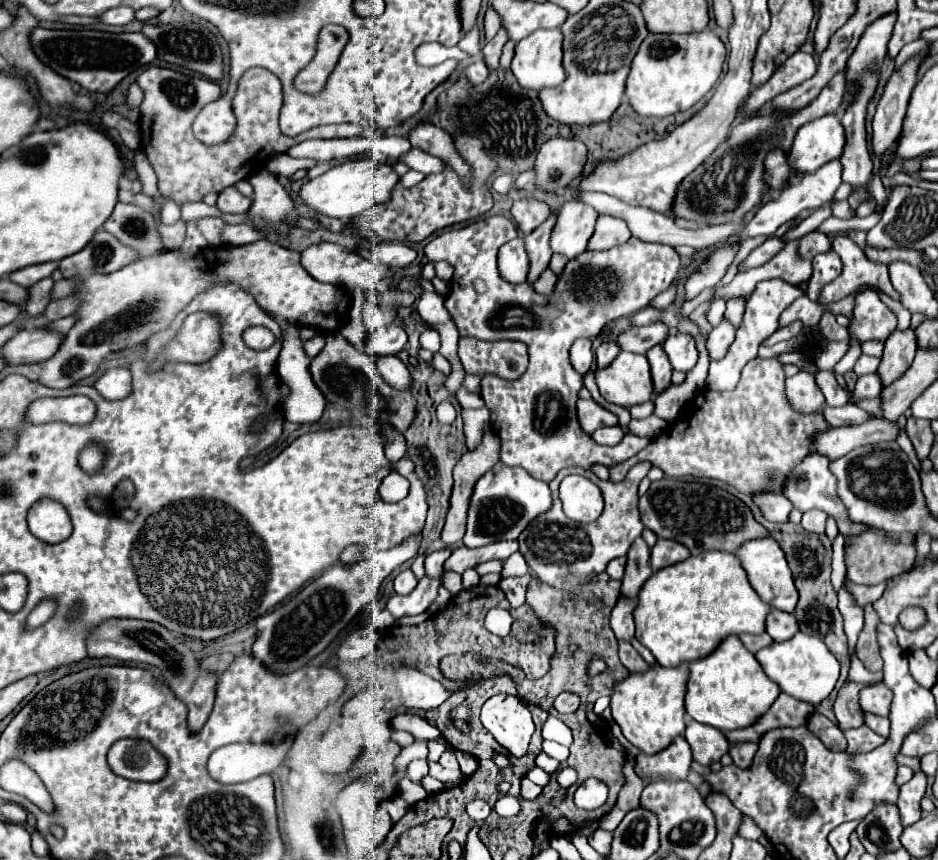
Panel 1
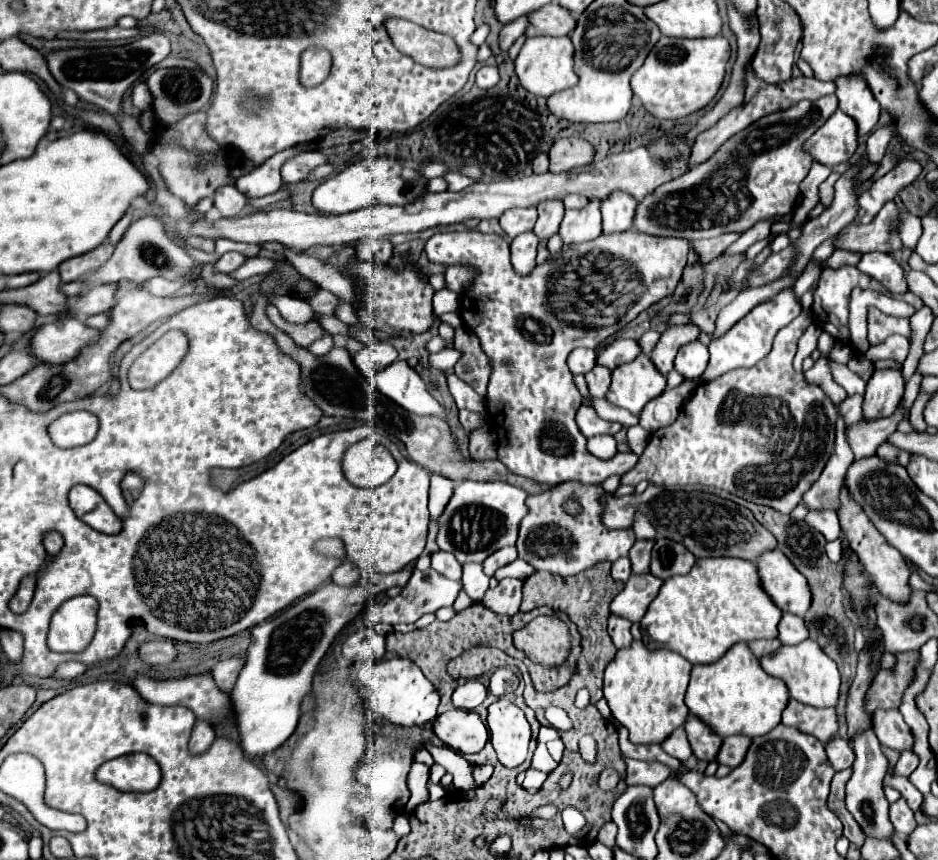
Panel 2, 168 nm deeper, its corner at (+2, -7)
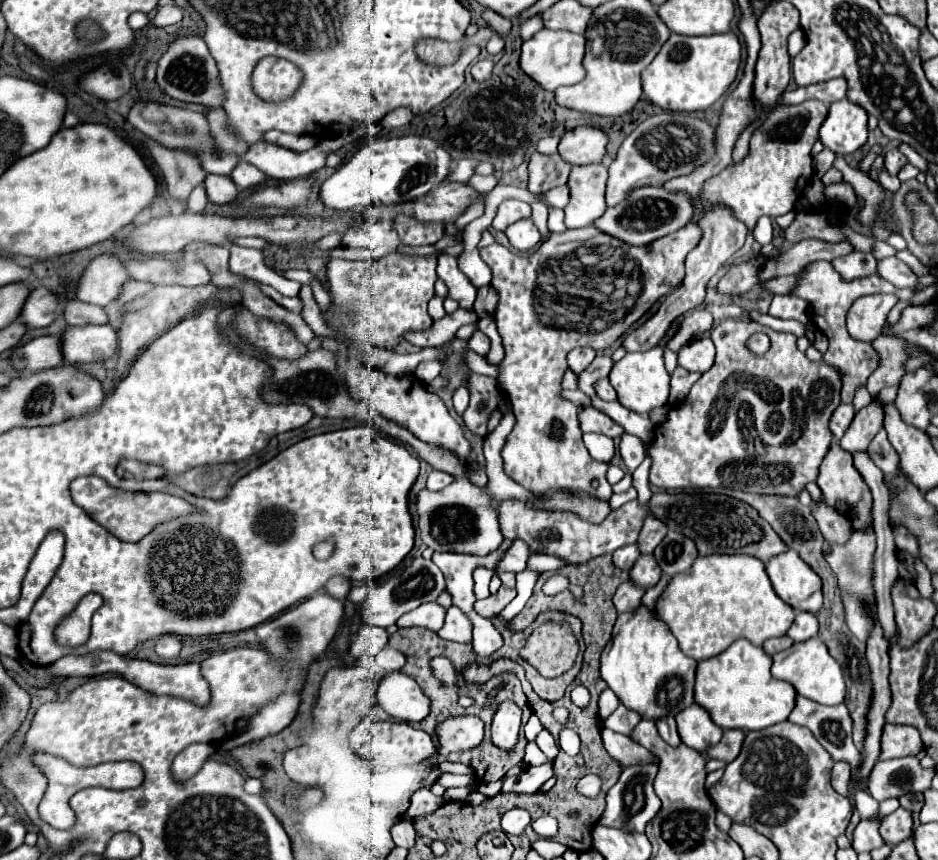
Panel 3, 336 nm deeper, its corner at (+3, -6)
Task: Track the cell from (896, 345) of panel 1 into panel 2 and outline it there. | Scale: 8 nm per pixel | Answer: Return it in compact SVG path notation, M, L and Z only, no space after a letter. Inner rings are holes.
M875 370L863 396L863 418L879 420L891 416L903 398L903 390L901 370Z

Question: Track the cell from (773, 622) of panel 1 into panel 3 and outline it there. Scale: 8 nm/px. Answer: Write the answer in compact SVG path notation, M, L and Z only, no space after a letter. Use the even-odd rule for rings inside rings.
M798 613L792 627L788 629L788 637L792 641L806 641L810 637L814 637L818 633L818 623L816 623L816 615L812 613Z

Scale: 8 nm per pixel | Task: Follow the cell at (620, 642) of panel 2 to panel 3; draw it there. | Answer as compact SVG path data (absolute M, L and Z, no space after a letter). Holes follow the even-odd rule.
M630 581L622 583L614 595L614 607L618 613L628 613L640 607L640 599L642 599L644 591L634 587Z

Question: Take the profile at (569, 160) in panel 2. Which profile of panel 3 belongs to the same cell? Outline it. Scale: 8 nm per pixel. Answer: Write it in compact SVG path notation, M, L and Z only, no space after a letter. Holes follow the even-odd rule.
M576 127L566 131L558 143L560 157L570 165L600 163L606 153L608 137L596 127Z

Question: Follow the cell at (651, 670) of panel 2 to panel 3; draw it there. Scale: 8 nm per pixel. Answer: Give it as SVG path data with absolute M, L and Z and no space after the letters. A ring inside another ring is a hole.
M638 607L632 613L618 615L612 639L600 659L600 675L616 693L626 709L642 715L642 719L658 721L668 713L678 713L694 703L696 661L686 657L676 637L664 627L652 611Z

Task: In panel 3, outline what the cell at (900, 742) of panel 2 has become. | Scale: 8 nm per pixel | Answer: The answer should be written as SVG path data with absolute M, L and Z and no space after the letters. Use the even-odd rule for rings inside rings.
M886 723L882 731L882 757L896 759L906 755L918 755L922 751L922 739L916 727L912 725L894 725Z

